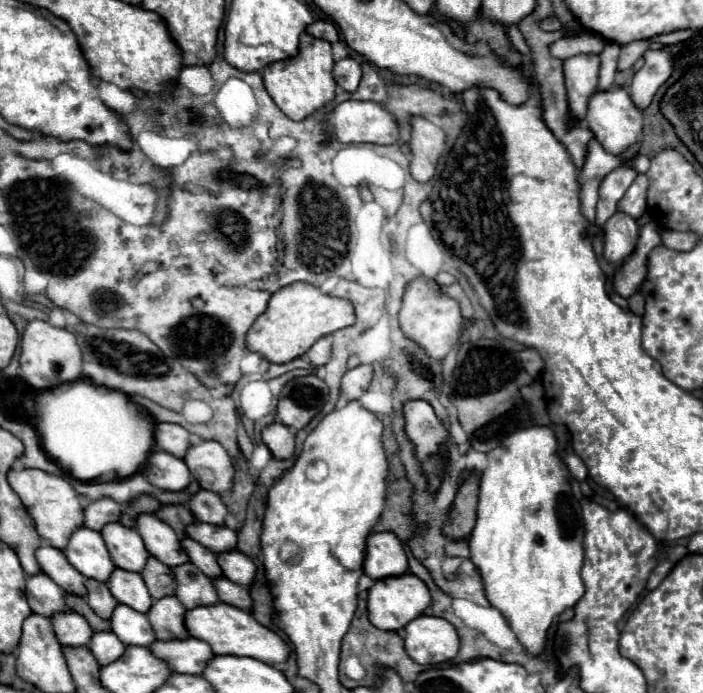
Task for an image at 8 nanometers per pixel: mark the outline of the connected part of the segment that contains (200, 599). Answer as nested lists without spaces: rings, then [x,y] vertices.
[[[182,563],[180,567],[172,567],[174,579],[176,579],[176,597],[186,607],[198,607],[198,605],[212,605],[218,601],[218,595],[212,587],[210,577],[206,577],[198,567],[192,563]]]

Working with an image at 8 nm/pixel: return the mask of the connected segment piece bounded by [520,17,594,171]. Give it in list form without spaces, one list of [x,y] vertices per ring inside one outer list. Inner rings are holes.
[[[526,17],[524,21],[520,21],[520,29],[528,41],[528,45],[532,47],[532,61],[534,61],[534,75],[540,83],[540,93],[542,93],[542,109],[544,109],[544,121],[546,125],[552,129],[552,133],[558,137],[558,141],[566,147],[566,151],[570,153],[574,165],[578,171],[582,171],[584,161],[586,161],[586,147],[592,141],[592,131],[584,125],[584,123],[572,123],[572,115],[570,115],[570,107],[568,107],[568,95],[566,95],[566,87],[564,87],[564,75],[562,75],[562,61],[550,57],[548,53],[548,45],[554,43],[556,39],[564,37],[568,33],[566,27],[562,27],[560,31],[542,31],[538,27],[538,23],[532,17]]]

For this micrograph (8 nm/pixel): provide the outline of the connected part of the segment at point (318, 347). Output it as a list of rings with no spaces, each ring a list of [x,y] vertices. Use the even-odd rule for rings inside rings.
[[[322,337],[318,339],[310,349],[308,349],[308,359],[314,367],[320,367],[320,365],[326,365],[328,359],[330,359],[330,337]]]

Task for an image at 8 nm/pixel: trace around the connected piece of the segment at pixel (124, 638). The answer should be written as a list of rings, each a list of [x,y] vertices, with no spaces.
[[[122,603],[116,605],[110,617],[110,627],[124,645],[150,645],[156,639],[146,615]]]

